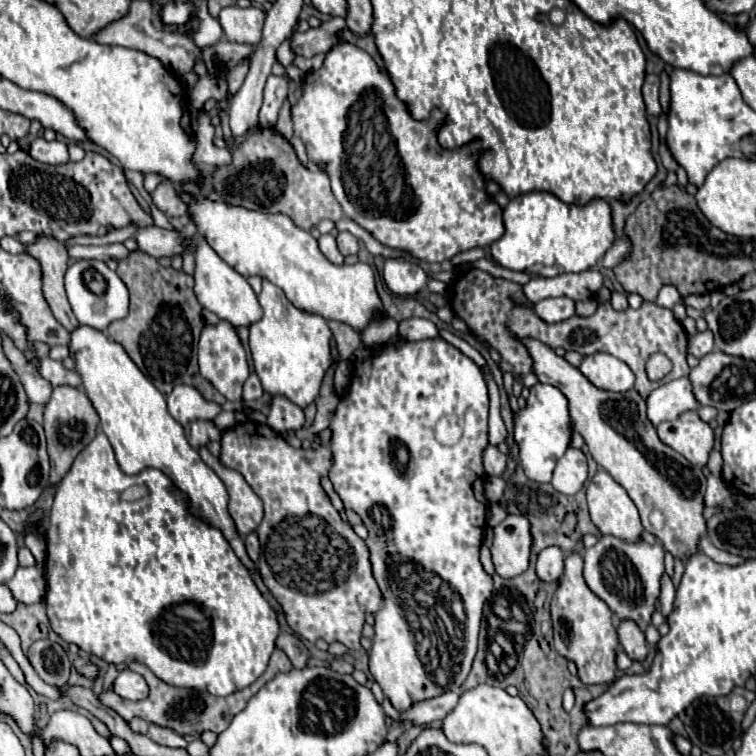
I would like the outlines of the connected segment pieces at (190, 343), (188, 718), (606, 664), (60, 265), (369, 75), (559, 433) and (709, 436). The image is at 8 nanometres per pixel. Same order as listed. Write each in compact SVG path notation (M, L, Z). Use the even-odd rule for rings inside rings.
M130 251L130 255L126 259L122 259L122 277L120 279L126 283L126 287L130 291L130 313L128 313L128 317L124 317L120 321L110 323L106 329L106 335L112 341L118 341L126 349L126 353L136 363L136 367L158 387L160 393L170 393L174 385L190 385L190 387L196 387L204 399L224 405L226 399L198 373L198 339L204 329L204 317L202 317L202 307L192 291L192 287L194 287L192 275L184 273L182 269L176 271L172 267L162 267L162 265L158 265L158 261L154 257L148 257L140 251Z
M276 649L272 653L272 659L268 663L266 673L256 683L252 683L250 687L246 687L242 691L236 691L236 693L232 693L228 697L216 697L216 695L208 695L208 691L200 691L200 689L172 687L172 685L160 681L156 675L144 671L144 665L140 665L140 673L146 673L146 681L150 685L150 695L144 701L120 699L120 695L116 695L114 691L104 691L98 699L106 707L114 709L126 723L130 723L134 717L140 717L140 719L144 719L148 723L154 723L154 725L160 725L160 727L168 727L168 729L176 731L182 737L200 737L204 731L212 731L212 733L226 731L228 725L232 723L234 715L240 713L246 707L248 699L254 697L268 683L268 679L272 679L280 671L290 671L290 669L292 669L292 663L290 663L288 655L284 655L284 651L280 651L280 649Z
M570 553L564 559L564 575L552 599L552 623L556 651L572 659L578 667L578 677L586 685L602 685L616 679L616 645L618 635L612 627L612 613L604 601L600 601L586 585L582 577L582 557Z
M38 235L34 243L24 245L26 253L34 257L42 267L42 291L46 297L46 303L52 309L52 315L70 331L78 327L78 321L70 309L70 303L66 299L64 291L64 271L68 267L68 253L66 245L52 235Z
M338 43L332 51L328 51L322 67L318 71L310 71L304 77L304 89L302 89L302 97L298 101L298 105L292 107L292 123L294 123L294 133L302 139L302 143L306 145L306 153L308 159L322 165L324 171L330 177L332 183L332 193L336 195L338 203L342 205L346 217L350 217L352 221L356 221L360 227L364 227L374 239L378 239L382 245L386 247L394 247L394 249L402 249L406 253L410 253L412 257L420 259L420 261L428 261L428 263L442 263L446 259L452 259L456 253L474 249L474 247L490 247L496 239L502 237L504 233L504 223L502 223L502 209L484 193L484 177L478 173L476 167L476 159L480 155L480 143L470 143L468 147L462 149L442 149L436 141L436 131L442 125L442 115L436 111L434 117L430 121L414 121L410 117L410 113L406 111L406 105L396 97L394 93L394 85L388 79L388 75L380 73L378 65L374 63L374 59L362 51L358 45L354 43ZM344 135L346 135L346 163L344 163Z
M536 383L530 389L530 397L526 401L526 409L514 417L514 439L520 447L520 465L528 479L538 483L548 483L552 479L552 471L556 461L564 455L570 443L570 415L566 397L552 385Z
M696 411L682 413L676 421L660 423L656 429L662 443L684 455L690 463L706 465L708 453L714 447L714 431L708 423L700 421Z

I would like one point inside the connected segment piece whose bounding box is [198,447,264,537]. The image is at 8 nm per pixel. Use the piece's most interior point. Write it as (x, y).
(245, 507)

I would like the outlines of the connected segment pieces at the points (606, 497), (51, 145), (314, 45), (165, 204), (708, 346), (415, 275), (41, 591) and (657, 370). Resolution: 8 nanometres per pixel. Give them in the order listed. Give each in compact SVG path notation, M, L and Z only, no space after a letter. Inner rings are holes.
M598 471L586 489L592 523L602 535L614 535L624 541L638 541L642 533L638 509L606 471Z
M38 137L30 145L30 155L36 161L48 163L48 165L68 163L68 149L66 149L66 143L62 143L62 141L46 141L46 139Z
M332 17L330 21L322 23L318 29L308 29L306 33L296 31L290 39L290 47L300 57L314 57L338 43L336 33L342 27L346 27L346 21L342 17Z
M162 181L158 185L158 189L152 193L152 201L156 203L156 207L162 213L166 213L170 217L178 217L178 215L188 213L188 203L182 201L182 183Z
M704 331L704 333L696 333L694 337L688 339L688 353L694 357L704 357L710 351L714 351L714 335L712 331Z
M386 259L384 281L396 295L416 295L428 281L424 269L406 259Z
M36 565L18 567L14 577L8 581L8 589L12 591L14 599L21 600L21 603L42 603L47 591L44 571Z
M656 353L656 355L652 355L648 359L646 369L648 369L648 379L660 381L660 379L664 379L668 375L668 371L672 371L672 363L670 363L670 359L666 355Z

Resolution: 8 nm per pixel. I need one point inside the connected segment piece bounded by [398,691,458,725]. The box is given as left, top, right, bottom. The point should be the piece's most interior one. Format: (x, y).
(435, 709)

